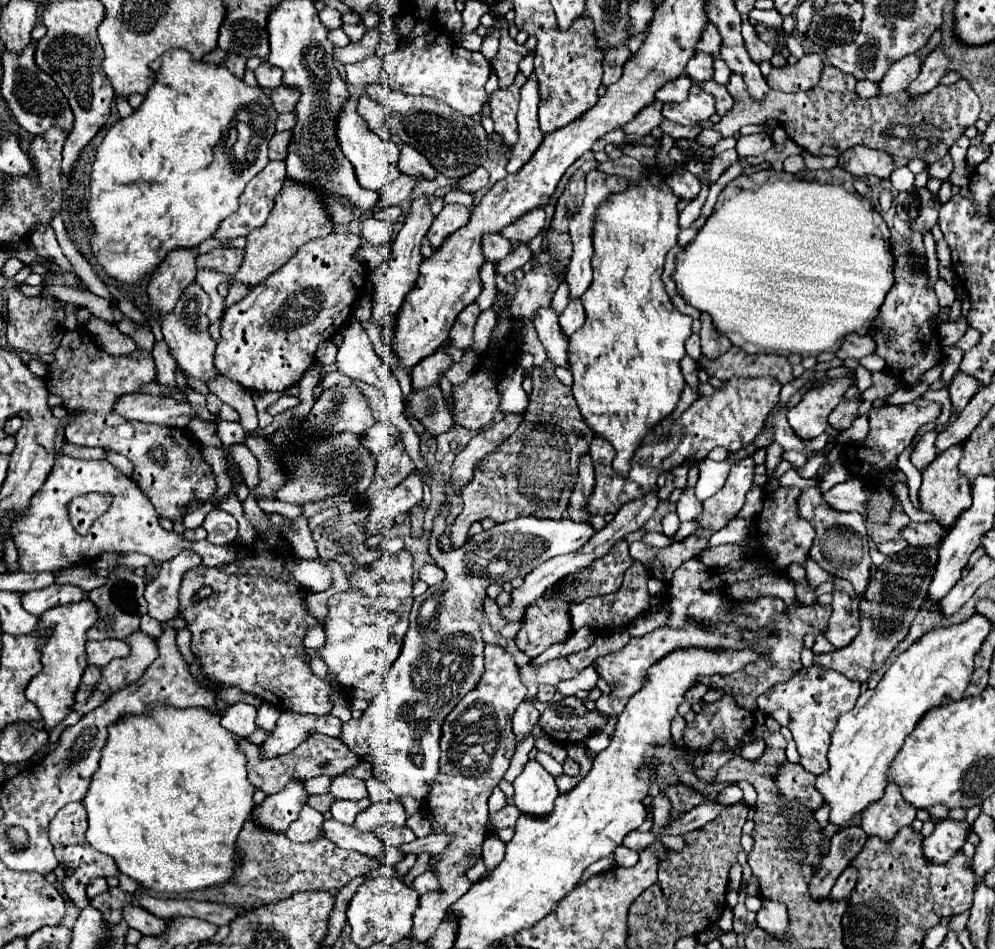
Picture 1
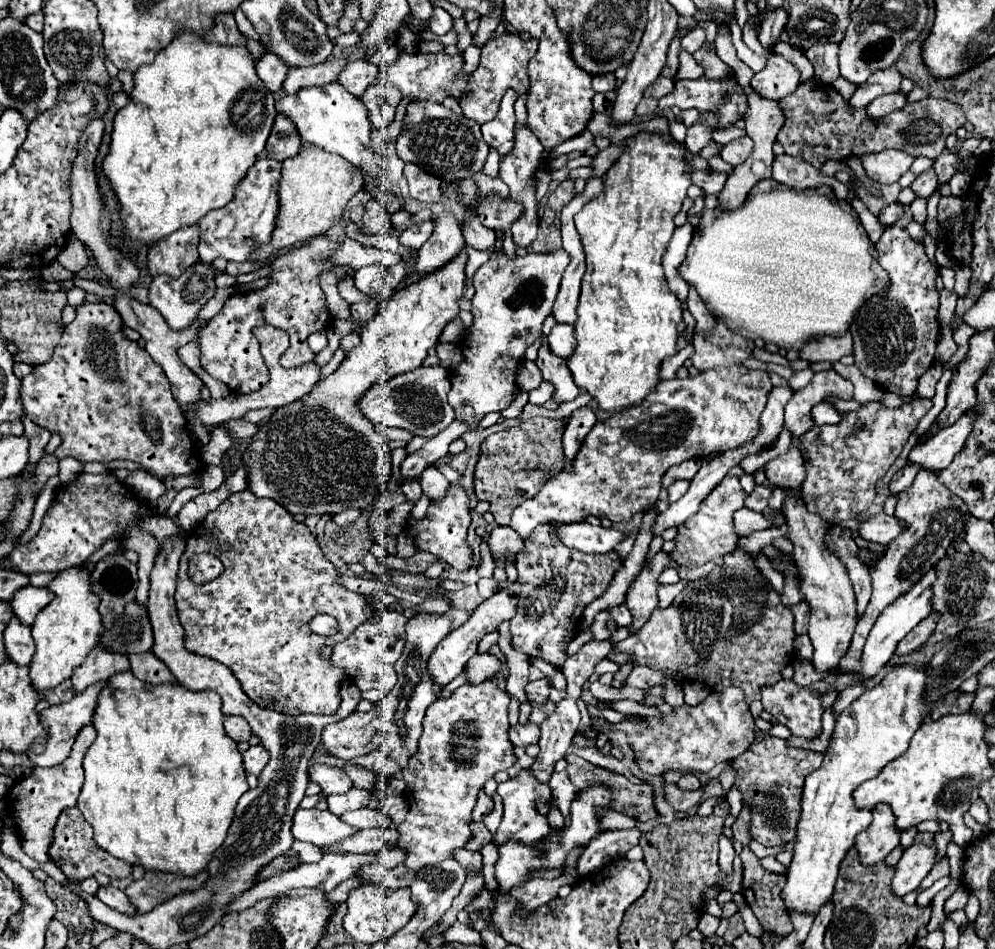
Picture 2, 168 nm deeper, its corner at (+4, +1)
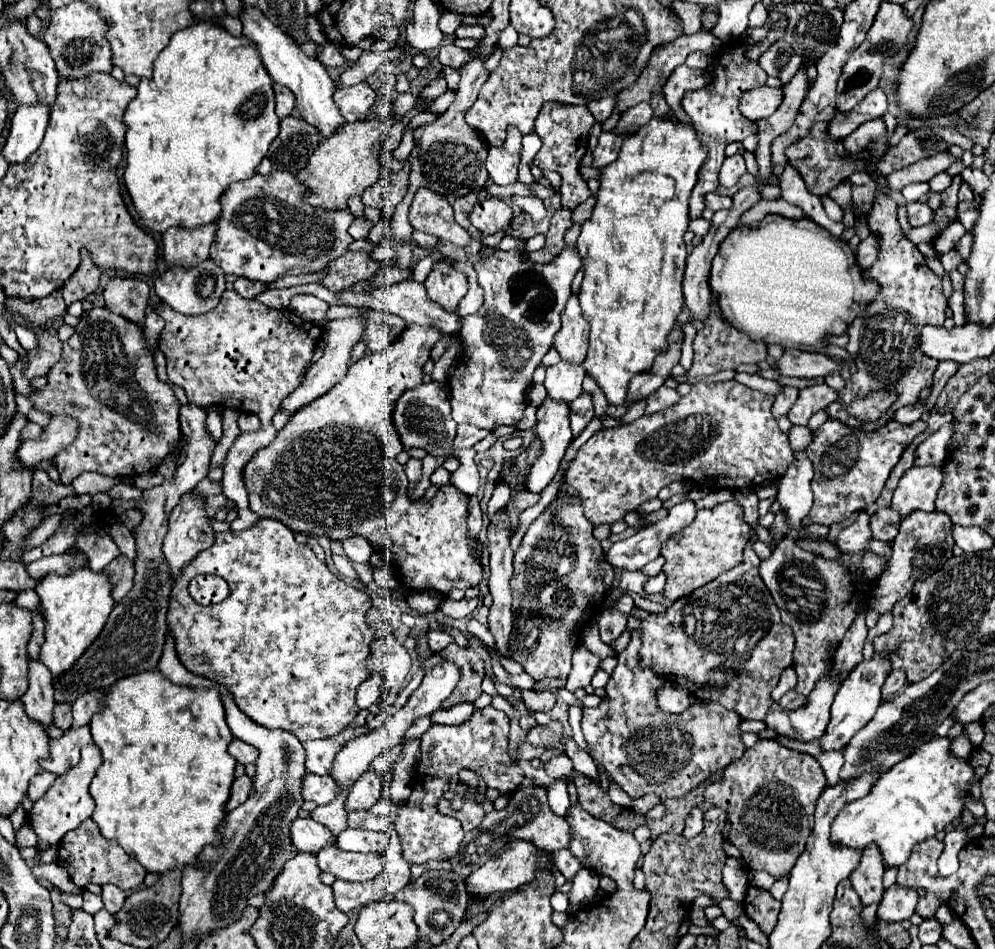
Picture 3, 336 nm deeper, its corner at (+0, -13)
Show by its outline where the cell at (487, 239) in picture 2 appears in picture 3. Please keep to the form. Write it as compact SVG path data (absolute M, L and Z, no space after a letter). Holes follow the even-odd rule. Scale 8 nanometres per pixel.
M418 188L414 202L410 206L410 224L416 230L428 232L442 240L448 240L456 246L470 244L470 234L456 220L452 206L446 196L430 192L426 188Z

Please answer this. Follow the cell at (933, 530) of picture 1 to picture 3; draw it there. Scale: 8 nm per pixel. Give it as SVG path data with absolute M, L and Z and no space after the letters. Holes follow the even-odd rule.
M860 514L860 518L844 528L836 540L836 546L840 548L840 552L848 554L848 552L860 552L866 548L866 544L870 544L874 540L872 532L870 532L870 522L866 514Z

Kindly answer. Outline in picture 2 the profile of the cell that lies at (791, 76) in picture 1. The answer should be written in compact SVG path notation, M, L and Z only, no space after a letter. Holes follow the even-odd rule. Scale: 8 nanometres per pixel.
M778 54L768 56L768 66L762 72L756 72L750 80L754 92L762 98L782 100L796 90L800 82L798 70Z

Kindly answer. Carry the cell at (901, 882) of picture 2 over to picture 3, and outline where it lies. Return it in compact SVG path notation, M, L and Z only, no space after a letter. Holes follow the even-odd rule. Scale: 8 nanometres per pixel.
M892 884L878 906L878 918L886 922L902 922L904 918L910 918L918 904L918 892L914 888L902 888L898 884Z

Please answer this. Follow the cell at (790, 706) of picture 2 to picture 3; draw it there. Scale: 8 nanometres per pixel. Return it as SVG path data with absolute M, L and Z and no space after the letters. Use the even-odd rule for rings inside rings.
M774 710L774 712L768 712L768 716L766 716L764 722L766 722L768 728L776 730L778 734L784 734L784 736L794 736L794 734L796 734L794 726L790 724L790 716L788 716L786 710Z

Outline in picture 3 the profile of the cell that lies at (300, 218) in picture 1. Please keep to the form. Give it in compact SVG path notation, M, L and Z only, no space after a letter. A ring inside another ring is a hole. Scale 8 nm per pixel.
M378 120L352 122L346 124L346 128L342 128L338 136L320 142L314 154L310 156L308 164L296 174L296 180L308 188L306 202L314 208L344 210L348 208L348 200L352 196L362 196L364 190L378 180L378 152L380 140L386 134L386 130L386 124Z

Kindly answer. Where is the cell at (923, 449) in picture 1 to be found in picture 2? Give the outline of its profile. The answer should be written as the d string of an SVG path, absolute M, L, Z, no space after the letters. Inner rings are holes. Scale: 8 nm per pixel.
M906 464L902 470L898 470L890 480L890 496L896 496L902 490L906 490L916 478L916 474L918 474L918 466L912 466L912 464Z

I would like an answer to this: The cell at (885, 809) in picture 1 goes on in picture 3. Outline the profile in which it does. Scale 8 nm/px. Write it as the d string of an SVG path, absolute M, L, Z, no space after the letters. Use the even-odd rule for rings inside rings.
M870 844L864 850L858 868L850 874L852 888L858 892L864 906L882 900L882 892L884 892L882 876L884 876L884 872L886 872L886 866L882 862L882 852L876 844Z

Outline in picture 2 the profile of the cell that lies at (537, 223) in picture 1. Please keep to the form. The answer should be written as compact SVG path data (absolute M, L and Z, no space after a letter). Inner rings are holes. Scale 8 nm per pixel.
M488 194L484 200L478 202L476 212L484 226L500 232L504 228L510 228L516 222L516 218L522 214L522 206L510 198Z

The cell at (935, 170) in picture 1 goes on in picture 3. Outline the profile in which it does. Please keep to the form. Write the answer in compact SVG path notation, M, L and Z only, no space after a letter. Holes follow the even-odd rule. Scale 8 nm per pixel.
M912 202L908 204L908 220L912 226L930 224L934 220L934 210L926 202Z

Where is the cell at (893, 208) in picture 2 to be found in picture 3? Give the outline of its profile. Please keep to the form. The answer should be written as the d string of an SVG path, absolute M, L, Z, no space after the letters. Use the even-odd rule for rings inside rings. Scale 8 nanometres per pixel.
M870 234L856 248L856 260L862 268L870 268L878 260L878 254L880 254L880 236L876 234Z

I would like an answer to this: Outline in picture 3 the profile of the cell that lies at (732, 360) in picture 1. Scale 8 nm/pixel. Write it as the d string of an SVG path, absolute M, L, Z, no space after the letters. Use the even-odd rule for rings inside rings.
M712 298L712 314L710 320L698 330L694 338L694 362L692 368L686 372L690 378L704 378L718 374L722 370L736 370L740 364L758 364L764 361L768 355L765 342L752 342L744 332L738 332L736 328L730 328L726 320L718 316L718 304Z

